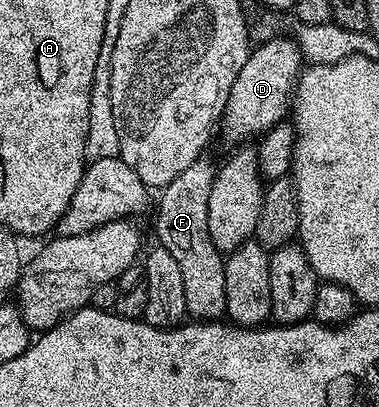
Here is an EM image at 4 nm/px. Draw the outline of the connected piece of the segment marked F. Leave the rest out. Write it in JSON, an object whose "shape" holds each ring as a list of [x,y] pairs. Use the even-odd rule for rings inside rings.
{"shape":[[[208,158],[191,162],[183,174],[171,178],[167,187],[160,189],[161,201],[157,204],[157,240],[160,247],[165,248],[175,257],[179,270],[183,270],[183,294],[187,294],[186,313],[197,322],[217,322],[225,316],[227,306],[227,278],[225,277],[225,256],[211,242],[211,234],[207,230],[207,198],[211,194],[211,186],[217,177],[218,165],[212,164]]]}

